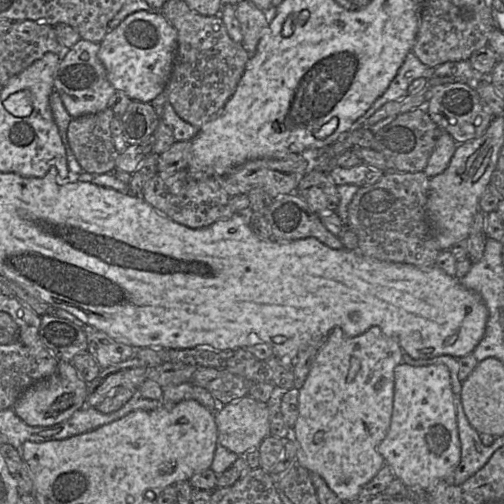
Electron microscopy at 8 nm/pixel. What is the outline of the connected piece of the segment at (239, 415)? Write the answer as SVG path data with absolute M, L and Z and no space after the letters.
M249 395L232 402L219 405L215 412L218 443L239 456L244 456L251 449L258 449L261 442L270 435L270 410L267 402L260 402Z

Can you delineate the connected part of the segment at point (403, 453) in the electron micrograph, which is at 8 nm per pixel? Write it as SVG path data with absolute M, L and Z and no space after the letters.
M404 362L394 368L394 397L393 410L390 427L386 437L378 446L378 452L383 456L385 464L389 465L396 478L399 478L409 489L428 490L433 488L438 482L446 478L456 468L460 461L461 446L458 436L456 407L454 404L451 377L449 369L444 364L432 364L426 366L412 366Z

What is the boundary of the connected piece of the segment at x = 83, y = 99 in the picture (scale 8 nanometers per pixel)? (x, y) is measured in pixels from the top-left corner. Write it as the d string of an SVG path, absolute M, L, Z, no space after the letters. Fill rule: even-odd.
M80 39L72 48L64 51L55 78L54 90L58 92L72 118L97 113L109 105L109 100L116 92L108 80L107 72L98 57L100 43ZM82 53L88 53L86 61L81 60Z

